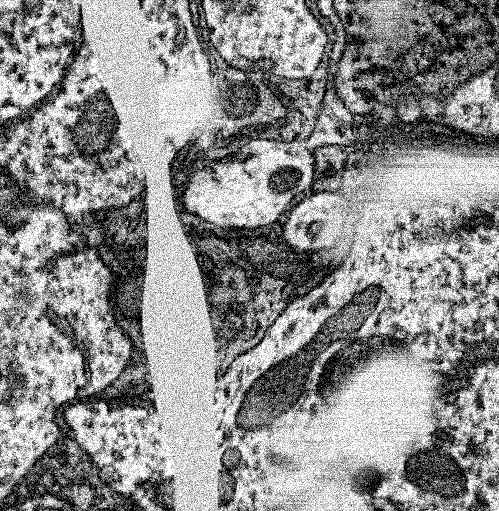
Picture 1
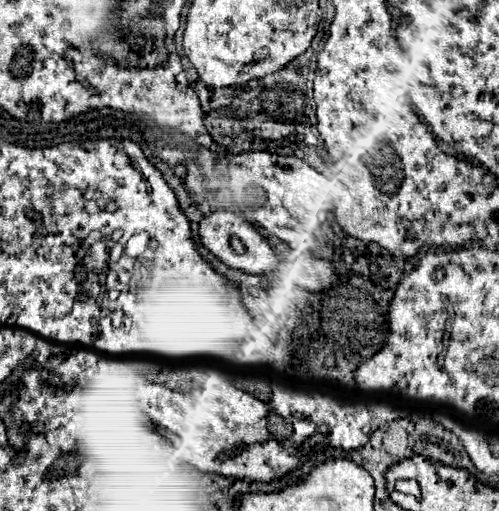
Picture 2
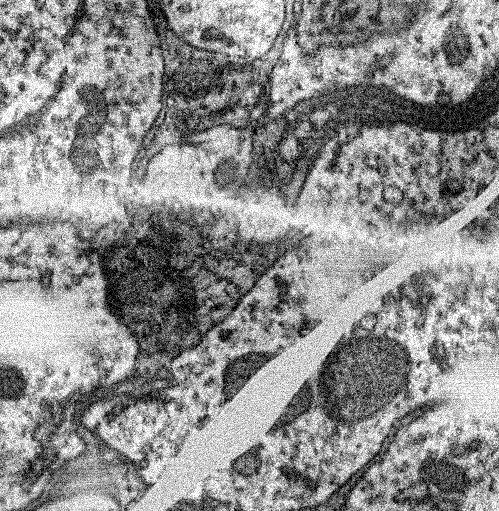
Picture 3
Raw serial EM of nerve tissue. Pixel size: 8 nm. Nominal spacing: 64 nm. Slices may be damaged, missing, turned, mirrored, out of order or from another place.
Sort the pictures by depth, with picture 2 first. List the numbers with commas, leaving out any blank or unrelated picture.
2, 3, 1

